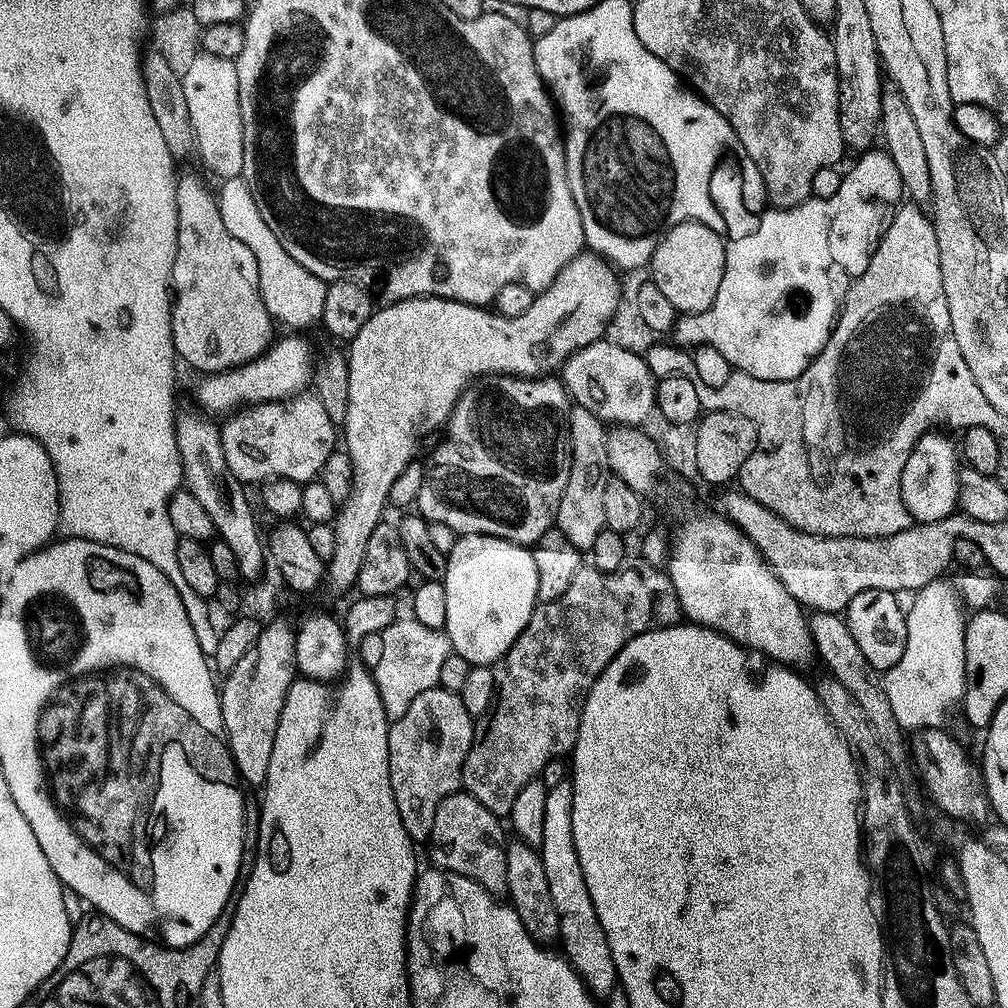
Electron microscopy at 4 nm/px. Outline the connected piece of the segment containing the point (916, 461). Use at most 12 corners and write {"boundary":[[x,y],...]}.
{"boundary":[[929,430],[902,470],[913,521],[934,526],[960,502],[962,460]]}

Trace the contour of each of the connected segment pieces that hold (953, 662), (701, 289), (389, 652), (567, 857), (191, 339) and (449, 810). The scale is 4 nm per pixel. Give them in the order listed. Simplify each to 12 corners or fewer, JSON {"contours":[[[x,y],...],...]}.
{"contours":[[[936,578],[906,608],[883,673],[901,730],[944,728],[964,699],[966,612]],[[698,222],[662,236],[654,281],[682,314],[718,294],[725,239]],[[415,618],[378,636],[374,679],[389,721],[441,683],[447,632]],[[572,785],[549,787],[538,851],[562,955],[593,997],[618,987],[578,866]],[[224,221],[180,232],[172,342],[197,373],[267,351],[258,262]],[[457,790],[434,814],[433,865],[507,893],[501,821]]]}

